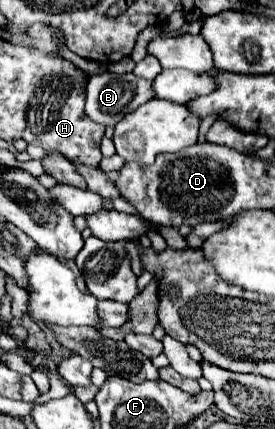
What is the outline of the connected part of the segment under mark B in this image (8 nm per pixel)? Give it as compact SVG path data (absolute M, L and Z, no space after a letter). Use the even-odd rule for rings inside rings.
M98 73L92 75L86 83L86 107L84 113L86 117L90 117L92 121L98 121L100 125L116 125L124 113L136 109L138 105L150 101L154 97L152 93L152 83L140 77L134 77L132 73L124 73L124 75L116 75L116 73Z

